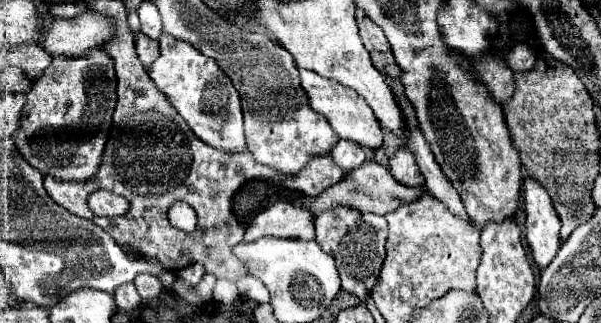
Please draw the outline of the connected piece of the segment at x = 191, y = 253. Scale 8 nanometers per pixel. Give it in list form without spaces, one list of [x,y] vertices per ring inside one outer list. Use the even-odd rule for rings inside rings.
[[[119,19],[115,23],[117,23],[117,33],[113,37],[113,45],[105,47],[105,49],[115,63],[117,97],[119,99],[117,99],[117,107],[115,107],[115,115],[113,115],[111,135],[109,135],[107,147],[105,147],[105,161],[101,165],[97,177],[93,177],[91,181],[85,181],[81,185],[73,185],[73,183],[53,181],[53,177],[45,177],[43,187],[57,205],[65,207],[69,213],[73,213],[77,217],[95,221],[119,245],[133,245],[141,255],[157,257],[169,271],[179,271],[179,269],[199,261],[205,265],[207,273],[217,275],[217,279],[229,279],[229,255],[245,231],[243,225],[233,215],[231,199],[233,199],[235,191],[239,189],[239,185],[243,185],[245,181],[249,181],[249,179],[273,181],[273,179],[277,179],[279,173],[271,167],[257,163],[249,149],[245,149],[241,153],[223,153],[223,151],[203,143],[193,133],[185,135],[183,117],[175,111],[175,107],[167,101],[167,97],[163,97],[163,93],[155,87],[155,83],[151,81],[151,77],[147,75],[145,67],[139,61],[139,57],[135,53],[135,37],[127,25],[127,19]],[[97,189],[111,189],[111,191],[117,191],[119,195],[123,195],[125,199],[129,199],[131,209],[127,211],[127,217],[121,217],[119,223],[115,223],[115,219],[111,219],[111,217],[95,217],[95,213],[87,205],[87,197],[89,197],[89,193],[93,193]],[[175,201],[183,201],[195,209],[195,213],[199,217],[195,231],[185,233],[169,223],[167,211],[169,211],[169,205],[173,205]]]

